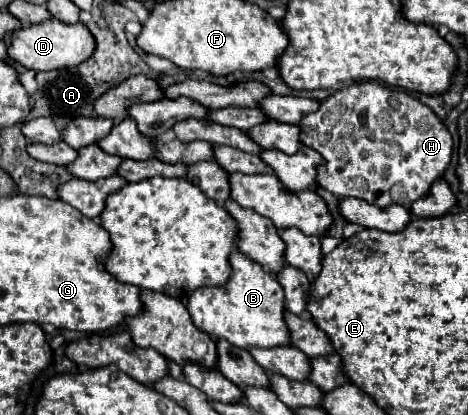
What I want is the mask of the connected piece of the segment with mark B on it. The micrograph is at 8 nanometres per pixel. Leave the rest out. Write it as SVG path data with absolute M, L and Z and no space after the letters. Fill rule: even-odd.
M236 249L228 259L232 273L226 285L196 289L188 297L188 311L194 325L214 339L222 337L242 349L290 345L290 333L284 323L284 291L276 277Z

